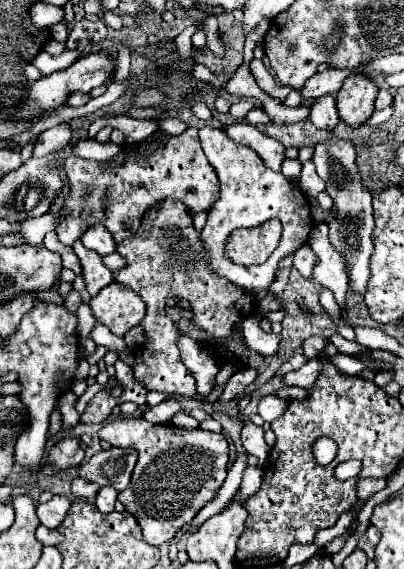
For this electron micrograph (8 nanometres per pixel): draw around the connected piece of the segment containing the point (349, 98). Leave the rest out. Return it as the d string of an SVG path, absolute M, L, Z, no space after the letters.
M351 76L347 78L347 82L343 84L343 88L337 92L337 110L339 110L339 118L357 128L363 126L373 110L375 110L375 98L377 98L377 86L371 78L365 76Z

